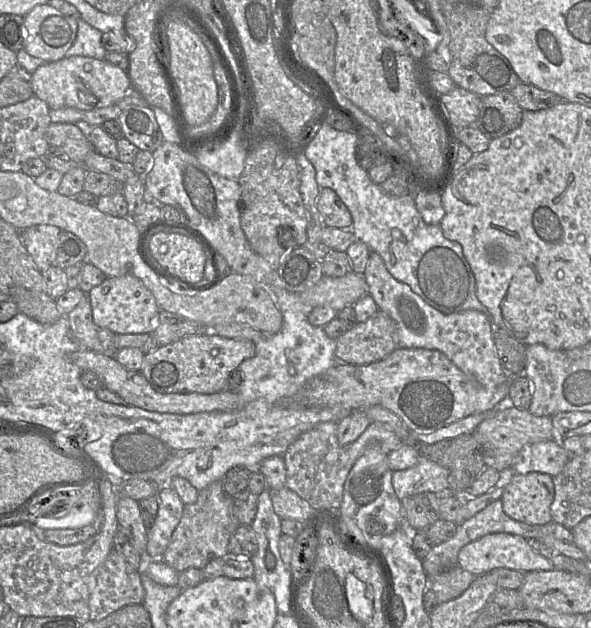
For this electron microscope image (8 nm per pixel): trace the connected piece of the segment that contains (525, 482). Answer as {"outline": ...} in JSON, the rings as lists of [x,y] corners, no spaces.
{"outline":[[[545,473],[512,474],[506,484],[501,501],[504,513],[511,519],[529,525],[545,525],[552,522],[550,511],[555,489],[553,478]]]}

